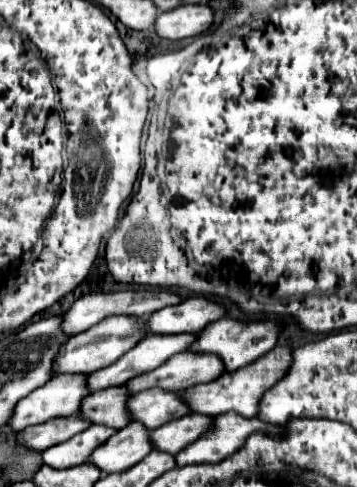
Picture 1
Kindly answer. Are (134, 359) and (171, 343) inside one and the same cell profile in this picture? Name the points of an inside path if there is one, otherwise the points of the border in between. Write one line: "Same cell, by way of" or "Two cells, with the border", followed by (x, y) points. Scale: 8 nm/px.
Same cell, by way of (152, 353)

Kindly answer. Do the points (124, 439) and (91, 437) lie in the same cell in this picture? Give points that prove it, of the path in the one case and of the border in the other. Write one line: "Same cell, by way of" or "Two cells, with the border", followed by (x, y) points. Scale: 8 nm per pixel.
Two cells, with the border (89, 461), (92, 451), (95, 451), (96, 447), (100, 446), (100, 443), (105, 443), (113, 434), (116, 434), (116, 430)

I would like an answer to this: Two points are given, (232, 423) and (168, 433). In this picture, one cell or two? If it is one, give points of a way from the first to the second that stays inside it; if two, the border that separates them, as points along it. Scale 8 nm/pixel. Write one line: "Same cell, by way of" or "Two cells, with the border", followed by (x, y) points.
Two cells, with the border (176, 455), (184, 447), (187, 447), (188, 443), (195, 442), (196, 439), (200, 438), (200, 435), (208, 431), (212, 427), (213, 418)

